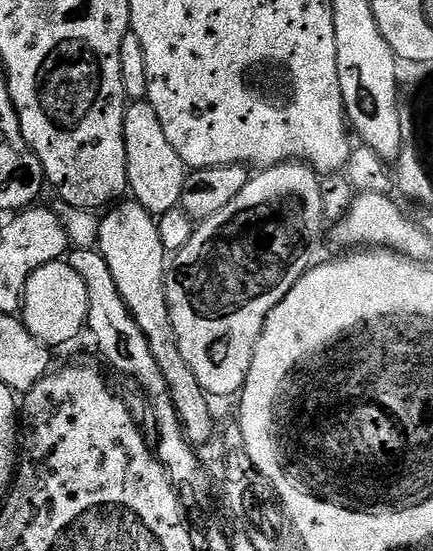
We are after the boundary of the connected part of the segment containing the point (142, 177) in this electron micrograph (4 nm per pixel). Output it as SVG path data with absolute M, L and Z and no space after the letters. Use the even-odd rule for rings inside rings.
M148 100L134 101L126 108L123 135L127 147L128 192L132 200L152 215L178 208L185 186L187 166L183 159L179 159L179 155L175 155L175 147L171 147L167 135L163 135L163 123L159 123L159 115L155 115L155 107L151 107Z

